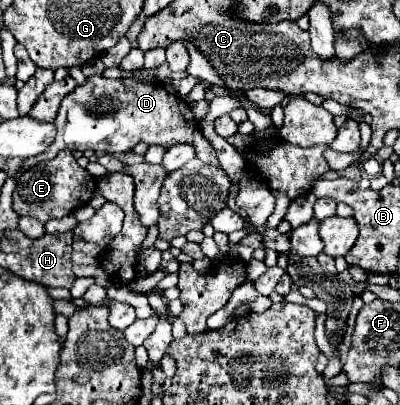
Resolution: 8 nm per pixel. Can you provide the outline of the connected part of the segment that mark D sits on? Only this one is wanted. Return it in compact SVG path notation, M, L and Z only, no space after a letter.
M92 75L86 79L86 83L78 85L70 95L66 95L62 99L58 117L54 121L58 133L54 143L42 153L36 155L34 159L26 159L24 161L24 169L32 167L40 161L50 161L56 157L58 151L62 149L70 149L70 151L86 151L92 149L96 153L128 153L132 151L132 147L140 141L148 143L148 145L160 145L160 147L172 147L178 143L190 143L196 151L196 157L202 159L204 163L212 163L218 165L218 155L214 151L214 147L210 145L210 141L202 135L198 121L194 117L194 113L190 111L190 107L176 95L168 93L166 87L162 83L150 83L150 81L140 81L136 77L126 77L126 79L108 79L104 75Z

